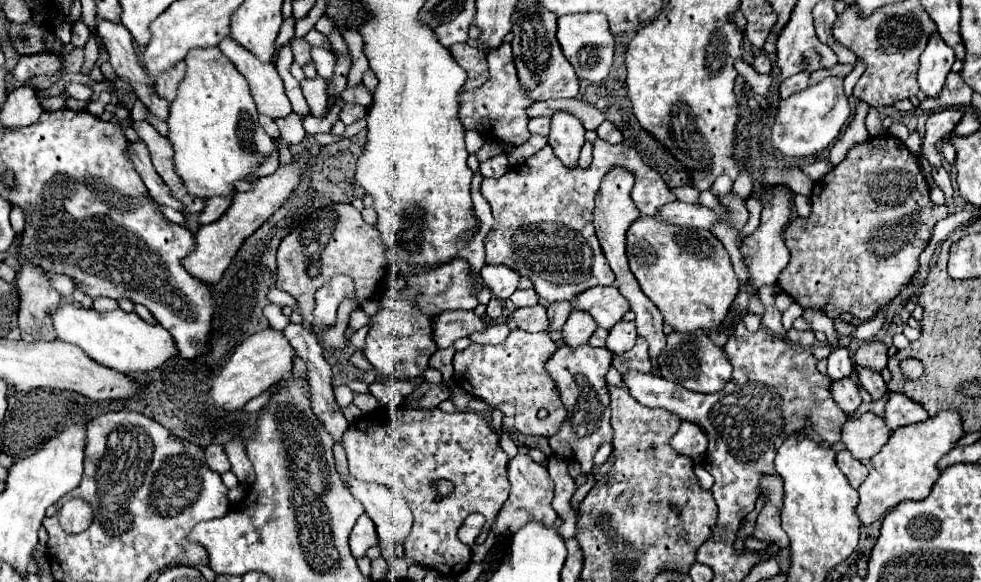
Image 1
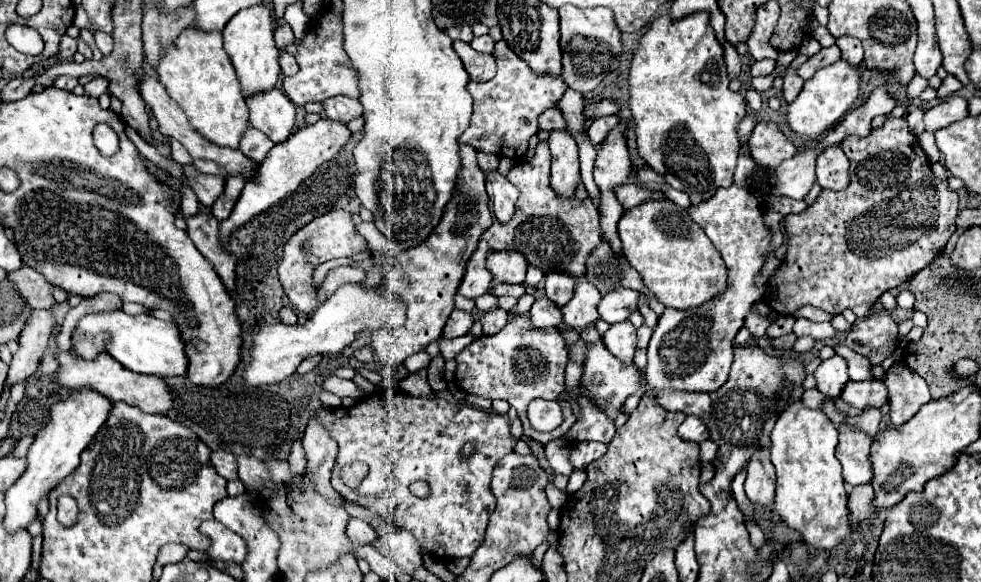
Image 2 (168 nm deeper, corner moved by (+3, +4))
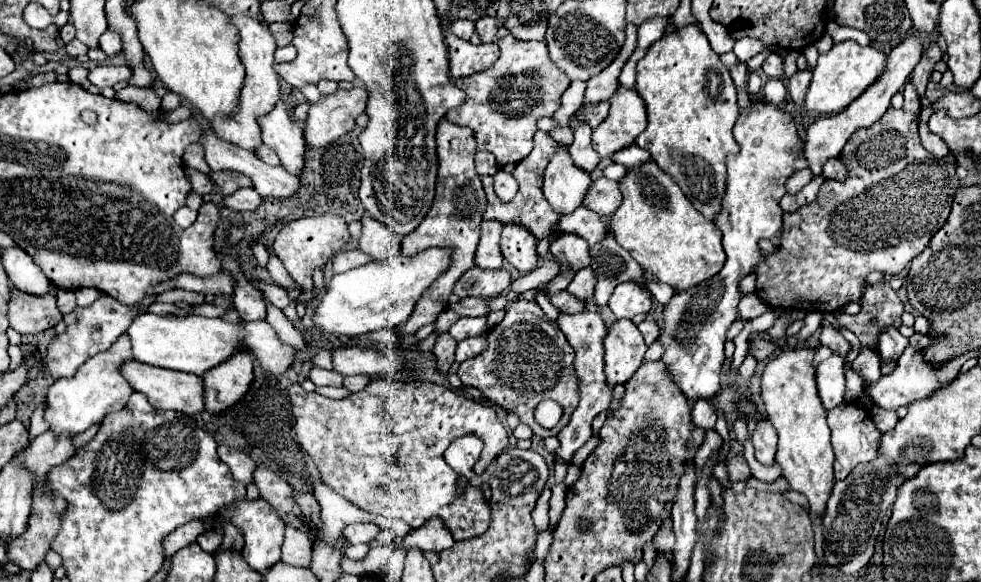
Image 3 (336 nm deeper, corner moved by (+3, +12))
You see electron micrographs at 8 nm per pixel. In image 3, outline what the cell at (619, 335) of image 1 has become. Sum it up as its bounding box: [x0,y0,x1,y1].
[605,320,647,386]

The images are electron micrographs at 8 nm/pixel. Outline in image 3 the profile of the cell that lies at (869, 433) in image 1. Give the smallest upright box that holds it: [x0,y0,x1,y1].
[871,406,897,432]

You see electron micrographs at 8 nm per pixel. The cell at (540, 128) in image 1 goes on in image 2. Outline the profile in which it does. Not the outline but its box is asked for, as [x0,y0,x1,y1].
[539,108,567,130]

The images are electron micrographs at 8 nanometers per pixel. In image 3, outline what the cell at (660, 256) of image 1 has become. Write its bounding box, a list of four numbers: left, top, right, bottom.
[611,162,725,292]

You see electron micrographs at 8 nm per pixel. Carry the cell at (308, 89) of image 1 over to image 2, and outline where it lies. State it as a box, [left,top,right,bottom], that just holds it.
[283,10,359,106]

